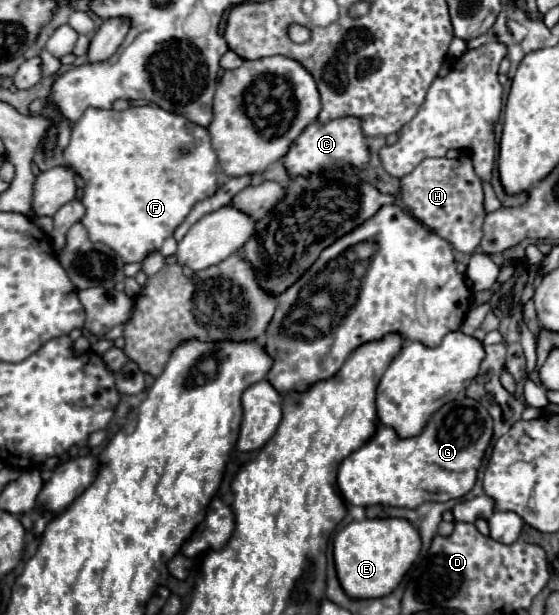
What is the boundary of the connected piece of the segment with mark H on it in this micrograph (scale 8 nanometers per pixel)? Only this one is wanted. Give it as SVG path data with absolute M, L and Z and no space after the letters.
M458 155L456 159L446 159L446 157L424 159L412 173L400 179L400 201L416 221L420 221L426 229L434 231L438 237L454 245L456 251L474 253L474 249L478 247L482 239L482 221L486 217L484 191L482 191L482 181L474 173L472 159L468 155Z

